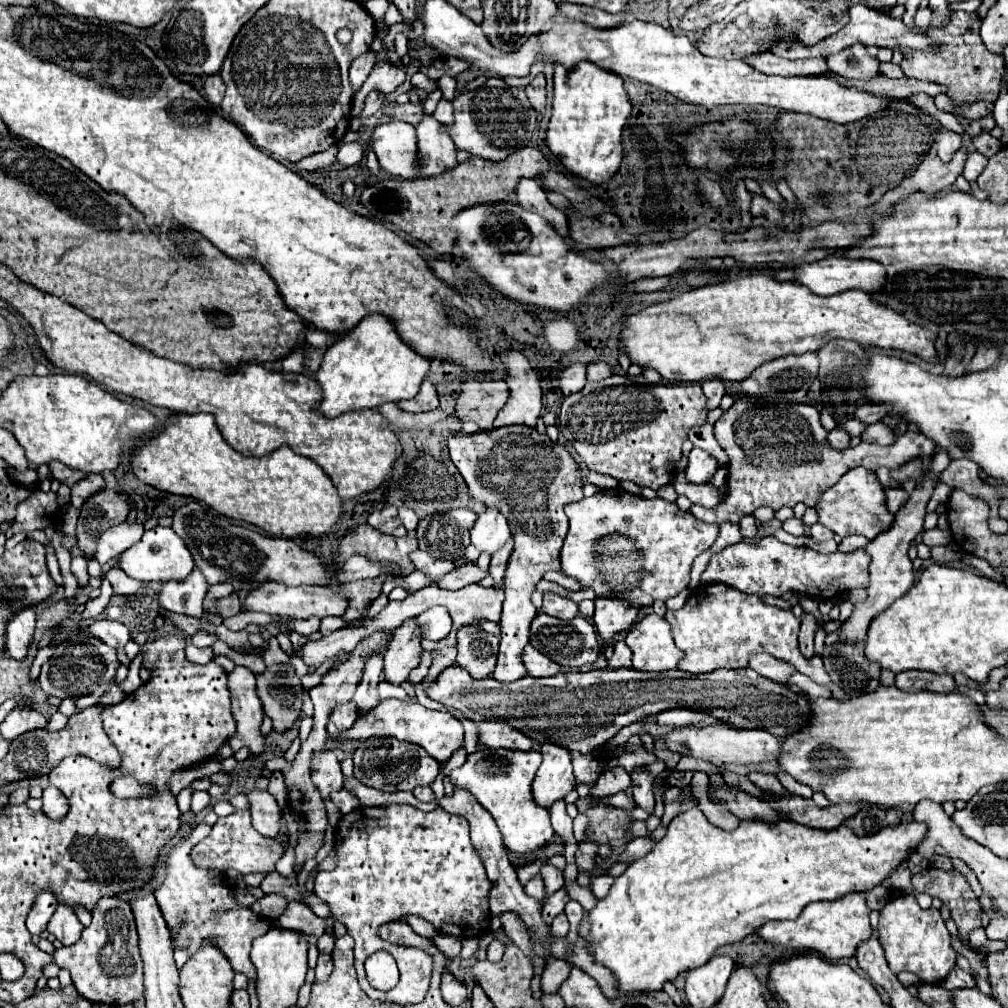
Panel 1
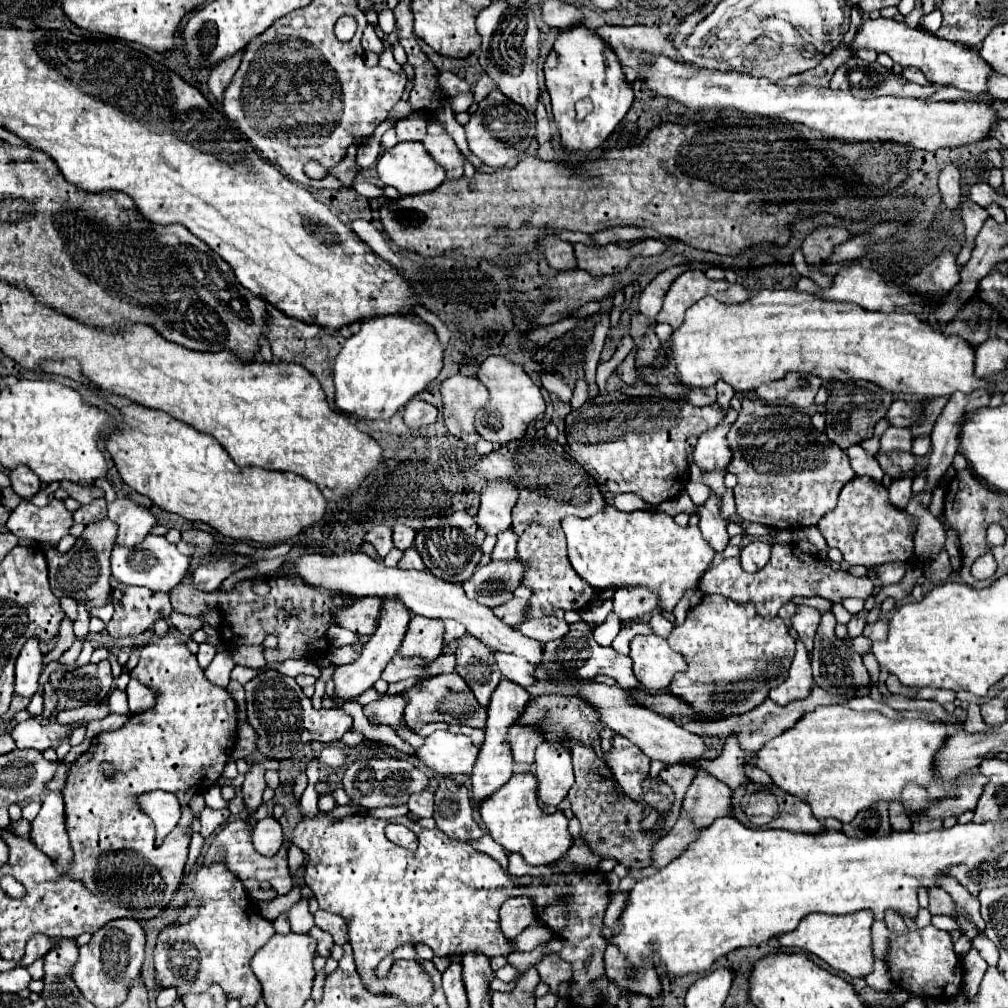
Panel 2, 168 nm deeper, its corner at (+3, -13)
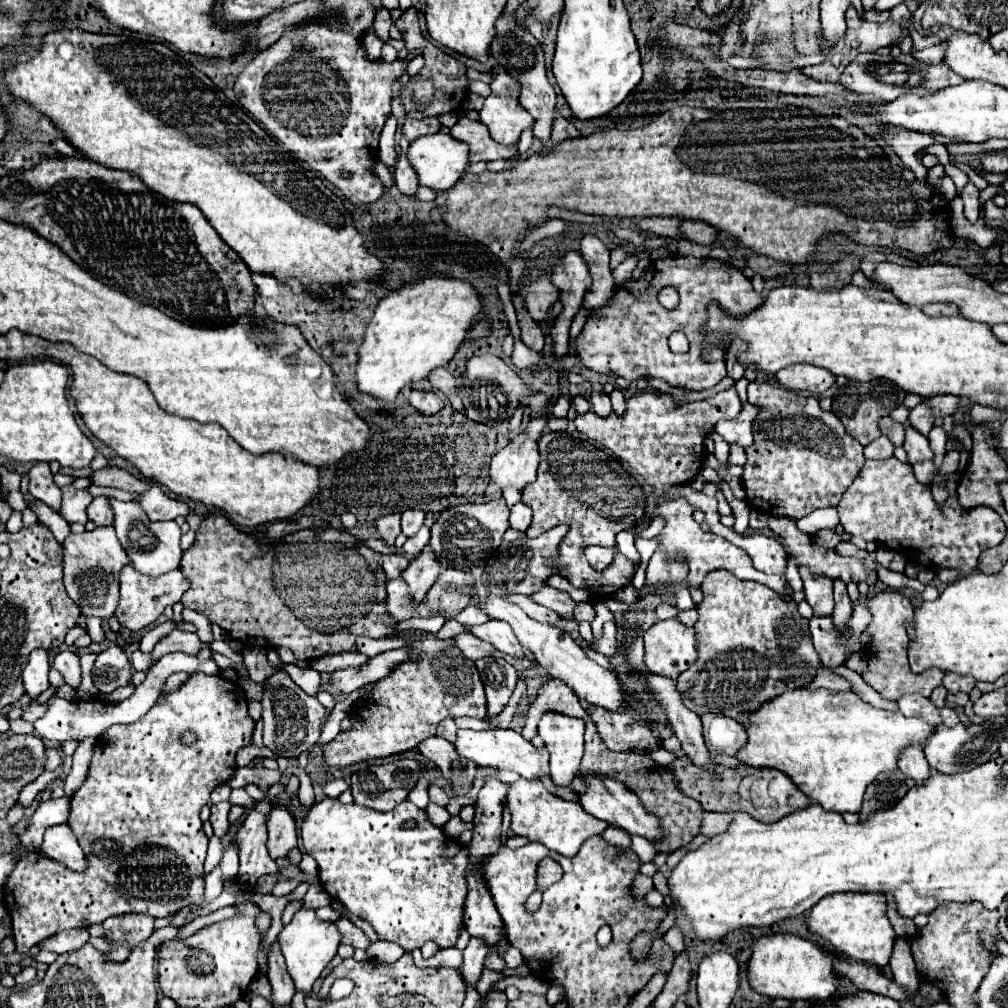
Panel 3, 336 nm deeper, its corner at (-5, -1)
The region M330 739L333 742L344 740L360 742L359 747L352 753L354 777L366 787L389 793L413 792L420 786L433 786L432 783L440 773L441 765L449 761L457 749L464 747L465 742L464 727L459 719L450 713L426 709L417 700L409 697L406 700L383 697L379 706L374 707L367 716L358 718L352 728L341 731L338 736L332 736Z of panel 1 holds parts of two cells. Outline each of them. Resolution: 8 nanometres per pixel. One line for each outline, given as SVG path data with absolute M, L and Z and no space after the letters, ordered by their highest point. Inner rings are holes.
M383 697L379 706L374 707L367 716L358 718L352 728L341 731L338 736L332 736L330 739L333 742L344 740L362 742L373 736L395 737L401 741L419 745L440 765L449 761L457 749L464 747L465 742L464 727L459 719L450 713L426 709L417 700L409 697L406 700Z
M373 736L362 740L359 747L352 753L352 761L357 782L366 787L389 793L413 792L420 786L433 786L432 783L440 773L441 767L440 763L419 745L388 736Z

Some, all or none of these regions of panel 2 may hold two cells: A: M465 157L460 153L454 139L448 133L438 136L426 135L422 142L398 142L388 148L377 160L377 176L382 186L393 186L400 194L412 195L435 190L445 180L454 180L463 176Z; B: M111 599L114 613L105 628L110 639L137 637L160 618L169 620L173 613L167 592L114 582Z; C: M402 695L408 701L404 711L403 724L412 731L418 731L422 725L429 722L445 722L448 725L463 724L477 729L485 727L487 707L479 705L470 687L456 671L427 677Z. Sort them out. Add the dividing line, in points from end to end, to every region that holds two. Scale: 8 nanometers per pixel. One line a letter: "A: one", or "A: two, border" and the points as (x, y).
A: two, border (422, 142), (425, 151), (444, 171), (445, 179)
B: one
C: one

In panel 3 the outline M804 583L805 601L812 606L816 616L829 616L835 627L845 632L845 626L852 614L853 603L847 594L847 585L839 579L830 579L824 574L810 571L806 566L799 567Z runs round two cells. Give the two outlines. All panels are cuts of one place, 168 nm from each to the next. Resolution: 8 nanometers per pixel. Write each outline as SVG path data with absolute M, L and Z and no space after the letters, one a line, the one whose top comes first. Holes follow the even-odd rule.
M806 566L799 567L801 580L804 583L805 601L812 606L816 616L829 616L835 607L833 598L833 579L824 574L810 571Z
M833 579L833 598L835 607L832 612L833 624L839 628L839 631L845 632L845 626L852 614L853 603L847 594L847 585L839 579Z

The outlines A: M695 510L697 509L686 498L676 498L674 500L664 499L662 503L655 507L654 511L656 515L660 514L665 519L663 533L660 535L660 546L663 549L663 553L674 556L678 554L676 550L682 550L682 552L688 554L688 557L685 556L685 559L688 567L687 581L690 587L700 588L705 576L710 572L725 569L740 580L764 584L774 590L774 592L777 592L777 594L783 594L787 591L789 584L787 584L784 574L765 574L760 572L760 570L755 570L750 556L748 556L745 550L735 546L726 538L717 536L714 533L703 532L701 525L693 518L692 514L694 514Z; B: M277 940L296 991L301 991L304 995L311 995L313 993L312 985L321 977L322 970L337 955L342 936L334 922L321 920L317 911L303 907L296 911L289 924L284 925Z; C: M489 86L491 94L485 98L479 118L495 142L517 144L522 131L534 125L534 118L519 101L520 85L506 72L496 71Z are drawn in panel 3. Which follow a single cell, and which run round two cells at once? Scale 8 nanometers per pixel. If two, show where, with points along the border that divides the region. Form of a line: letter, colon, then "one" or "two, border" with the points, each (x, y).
A: one
B: one
C: one

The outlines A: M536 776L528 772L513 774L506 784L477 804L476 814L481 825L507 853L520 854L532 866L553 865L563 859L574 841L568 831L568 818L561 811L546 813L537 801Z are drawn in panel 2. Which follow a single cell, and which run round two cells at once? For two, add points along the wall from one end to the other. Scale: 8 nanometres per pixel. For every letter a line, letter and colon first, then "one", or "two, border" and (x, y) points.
A: one

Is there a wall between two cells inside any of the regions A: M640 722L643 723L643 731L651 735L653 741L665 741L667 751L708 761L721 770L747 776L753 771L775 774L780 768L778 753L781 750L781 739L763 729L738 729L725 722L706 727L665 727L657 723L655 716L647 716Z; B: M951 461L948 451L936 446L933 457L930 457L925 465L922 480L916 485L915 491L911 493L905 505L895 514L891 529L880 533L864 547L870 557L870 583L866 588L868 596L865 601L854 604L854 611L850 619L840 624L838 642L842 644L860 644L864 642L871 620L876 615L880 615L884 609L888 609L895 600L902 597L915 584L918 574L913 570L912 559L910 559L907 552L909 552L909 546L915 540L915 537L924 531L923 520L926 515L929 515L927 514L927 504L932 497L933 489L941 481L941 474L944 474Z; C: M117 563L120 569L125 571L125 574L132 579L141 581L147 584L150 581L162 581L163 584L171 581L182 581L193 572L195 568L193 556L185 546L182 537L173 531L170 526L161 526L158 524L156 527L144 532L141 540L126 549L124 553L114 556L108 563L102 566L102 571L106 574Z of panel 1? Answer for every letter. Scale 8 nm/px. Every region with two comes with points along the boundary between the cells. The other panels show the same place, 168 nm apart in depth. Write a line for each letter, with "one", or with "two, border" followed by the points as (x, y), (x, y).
A: one
B: one
C: one

